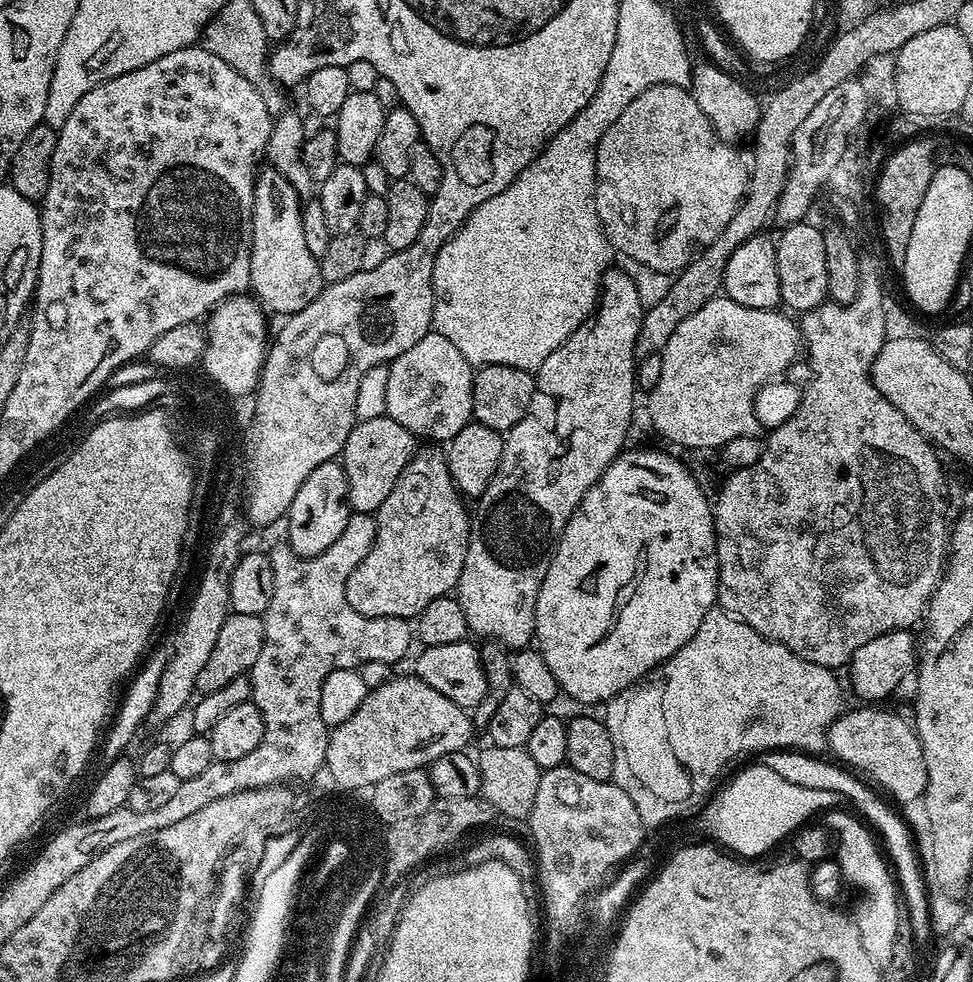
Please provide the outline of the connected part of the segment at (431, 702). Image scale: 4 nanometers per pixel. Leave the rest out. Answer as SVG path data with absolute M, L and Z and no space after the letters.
M415 674L393 675L384 684L371 689L362 706L358 706L358 710L346 718L346 722L331 729L324 759L326 772L335 772L336 779L350 787L368 787L391 775L431 766L438 758L442 758L442 754L465 751L472 740L472 734L472 717L465 709L450 702L450 698L445 698L443 694L438 694L434 686L426 686L426 682L422 682Z

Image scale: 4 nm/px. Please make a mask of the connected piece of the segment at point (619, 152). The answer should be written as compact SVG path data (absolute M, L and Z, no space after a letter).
M655 84L642 94L638 94L638 98L634 98L634 102L630 102L630 106L626 106L626 110L618 114L618 122L614 122L614 126L610 126L606 134L602 134L596 147L596 209L600 224L604 227L606 238L612 243L613 249L619 255L621 252L622 255L629 256L634 263L641 264L644 268L653 268L656 272L675 274L684 269L701 248L714 242L714 238L722 234L726 222L730 222L734 210L740 205L740 201L745 199L750 172L747 167L744 169L743 158L732 148L735 147L721 140L718 133L710 126L706 114L702 114L698 102L694 102L688 88L679 88L673 84Z

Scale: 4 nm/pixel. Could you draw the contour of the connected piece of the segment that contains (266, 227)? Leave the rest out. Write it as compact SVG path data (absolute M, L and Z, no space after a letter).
M265 168L265 172L263 169L257 175L256 201L252 207L251 291L269 313L277 312L280 318L287 318L302 310L302 306L310 306L310 302L314 302L324 289L325 282L320 273L319 259L310 254L305 243L302 197L275 168Z

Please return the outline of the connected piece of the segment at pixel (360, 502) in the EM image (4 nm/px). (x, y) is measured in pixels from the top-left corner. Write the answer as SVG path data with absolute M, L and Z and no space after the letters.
M387 415L357 422L346 438L342 453L349 509L352 512L377 512L382 502L390 498L390 490L394 490L417 447L417 437Z

